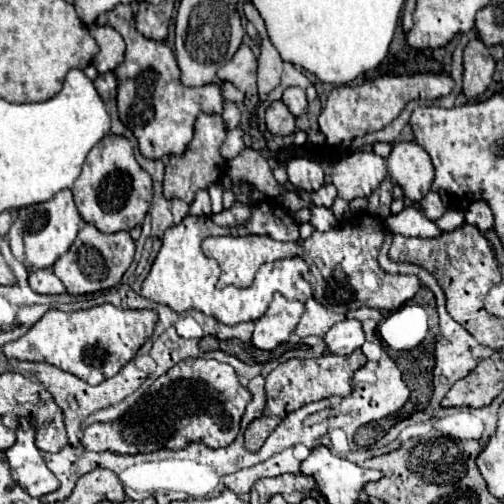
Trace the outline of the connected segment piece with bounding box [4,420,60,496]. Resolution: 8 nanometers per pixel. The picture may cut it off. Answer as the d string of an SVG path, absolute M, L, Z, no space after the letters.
M18 420L16 442L4 454L12 470L12 478L30 494L44 496L54 492L60 484L56 476L48 470L46 462L40 456L40 450L34 444L34 430L28 420Z

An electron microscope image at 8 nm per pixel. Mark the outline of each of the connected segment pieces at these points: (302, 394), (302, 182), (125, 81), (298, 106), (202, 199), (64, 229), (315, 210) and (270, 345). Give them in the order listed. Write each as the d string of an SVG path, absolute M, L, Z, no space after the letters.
M354 350L350 356L336 356L324 354L320 358L292 358L278 368L274 368L266 376L266 408L260 418L252 420L244 432L244 446L250 452L256 452L264 440L276 430L276 426L292 412L304 404L330 398L330 396L348 396L352 392L350 380L358 368L366 364L366 356L362 350Z
M292 158L288 162L288 180L304 190L318 190L324 184L322 166L308 158Z
M120 4L110 12L104 12L96 22L98 24L106 24L112 26L114 30L118 30L124 38L126 38L126 58L124 62L114 70L120 86L118 86L118 114L120 120L134 132L134 136L138 138L138 146L142 156L158 160L162 156L168 154L176 154L182 156L182 152L188 148L192 136L194 136L194 122L196 116L200 112L204 114L222 114L222 88L220 84L206 84L204 88L188 88L180 82L180 68L176 64L176 56L174 52L164 44L164 42L156 42L156 40L148 40L144 38L138 30L136 30L136 4Z
M286 88L282 94L282 102L288 106L292 116L302 116L306 112L306 92L302 88Z
M198 190L196 192L196 200L190 204L190 214L192 216L210 216L210 198L206 190Z
M58 192L50 200L26 206L18 212L18 220L12 224L8 232L8 242L12 248L12 254L18 262L22 262L28 270L36 268L52 268L54 262L68 252L72 242L76 240L76 234L80 230L80 214L74 206L72 192Z
M312 206L312 218L310 218L310 224L318 230L318 232L326 232L330 228L334 228L338 224L338 220L334 218L332 210L330 208L324 208L324 206Z
M274 294L268 312L256 320L252 334L252 344L260 350L274 350L278 344L288 342L290 334L304 312L304 304L298 300L288 300L282 294Z

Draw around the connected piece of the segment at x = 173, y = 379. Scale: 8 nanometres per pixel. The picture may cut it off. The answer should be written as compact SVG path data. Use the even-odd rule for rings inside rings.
M188 358L172 366L164 376L152 382L150 390L134 404L134 408L112 424L92 424L84 430L82 444L92 452L118 452L118 454L148 454L162 448L182 450L192 442L202 442L208 448L222 448L234 442L240 430L240 418L252 394L240 384L238 374L230 364L206 358Z

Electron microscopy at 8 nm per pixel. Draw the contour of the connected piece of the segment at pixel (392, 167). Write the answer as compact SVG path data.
M394 142L386 158L386 168L390 178L412 202L420 202L434 180L432 160L416 142Z

